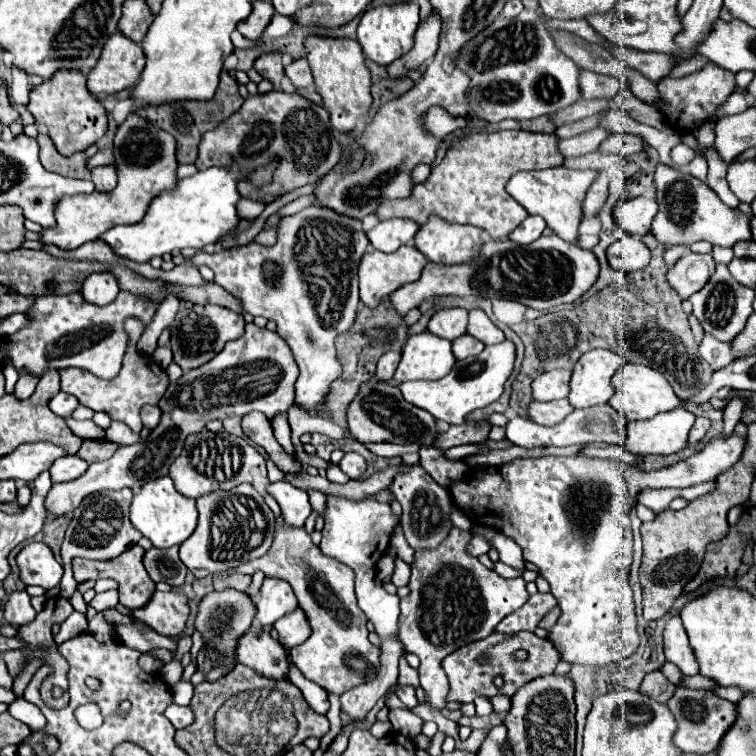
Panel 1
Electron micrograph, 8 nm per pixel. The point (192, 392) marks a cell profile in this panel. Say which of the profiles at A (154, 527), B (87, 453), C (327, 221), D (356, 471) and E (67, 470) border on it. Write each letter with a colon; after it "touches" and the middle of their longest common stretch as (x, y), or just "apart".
A: touches (149, 480)
B: touches (105, 459)
C: touches (295, 363)
D: apart
E: touches (73, 479)

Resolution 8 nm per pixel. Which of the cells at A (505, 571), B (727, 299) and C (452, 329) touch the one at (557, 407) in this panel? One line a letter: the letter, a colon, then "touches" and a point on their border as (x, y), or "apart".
A: apart
B: apart
C: apart

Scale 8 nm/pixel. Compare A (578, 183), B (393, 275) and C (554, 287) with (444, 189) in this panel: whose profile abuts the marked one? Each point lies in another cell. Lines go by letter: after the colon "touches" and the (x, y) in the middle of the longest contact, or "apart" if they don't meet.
A: touches (519, 172)
B: apart
C: touches (496, 240)

